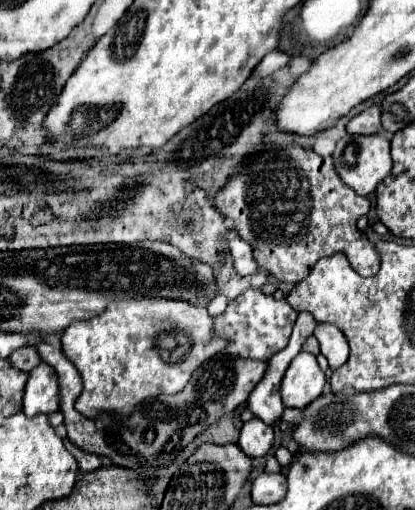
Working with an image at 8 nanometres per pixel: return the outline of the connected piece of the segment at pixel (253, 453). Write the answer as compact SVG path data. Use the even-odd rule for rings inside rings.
M251 418L241 428L239 446L251 458L265 456L269 452L269 448L273 446L273 428L265 422L261 422L259 418Z

